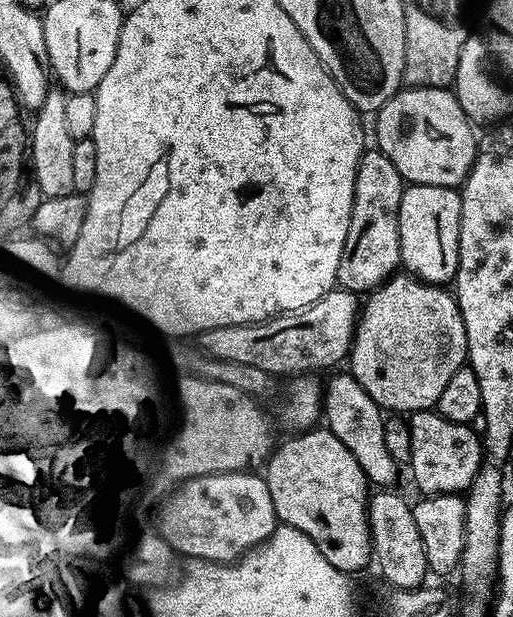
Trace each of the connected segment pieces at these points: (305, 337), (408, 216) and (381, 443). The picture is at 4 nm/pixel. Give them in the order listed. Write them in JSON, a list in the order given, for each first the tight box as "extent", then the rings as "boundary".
[{"extent":[198,287,362,374],"boundary":[[[337,287],[328,292],[318,302],[293,312],[281,312],[269,319],[259,320],[257,324],[235,324],[234,326],[218,326],[214,330],[199,333],[198,341],[205,353],[217,360],[226,362],[246,362],[246,366],[259,366],[262,370],[273,374],[280,372],[300,372],[296,374],[312,374],[315,368],[328,368],[340,359],[347,357],[352,350],[352,339],[356,333],[356,322],[360,319],[362,300],[357,293],[347,288]]]},{"extent":[400,184,459,286],"boundary":[[[408,184],[400,203],[401,265],[416,279],[423,280],[425,284],[444,286],[455,281],[459,249],[459,191],[429,184]]]},{"extent":[322,371,398,486],"boundary":[[[347,371],[340,372],[337,376],[332,376],[328,380],[328,385],[322,388],[322,420],[333,434],[341,439],[342,444],[350,450],[350,454],[354,454],[354,458],[358,458],[358,466],[362,466],[362,470],[366,473],[369,481],[376,486],[392,486],[396,480],[396,471],[398,465],[394,458],[390,456],[390,450],[386,448],[386,434],[384,433],[385,413],[379,404],[374,402],[374,398],[370,398],[370,394],[366,394],[364,387],[358,383]]]}]

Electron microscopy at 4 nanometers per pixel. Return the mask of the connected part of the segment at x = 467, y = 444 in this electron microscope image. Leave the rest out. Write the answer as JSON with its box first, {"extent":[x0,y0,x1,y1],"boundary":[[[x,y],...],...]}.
{"extent":[407,410,485,493],"boundary":[[[435,410],[414,412],[407,417],[412,447],[412,480],[421,488],[421,493],[438,492],[467,493],[474,478],[485,463],[484,446],[479,431],[475,427],[458,422],[450,422]]]}

